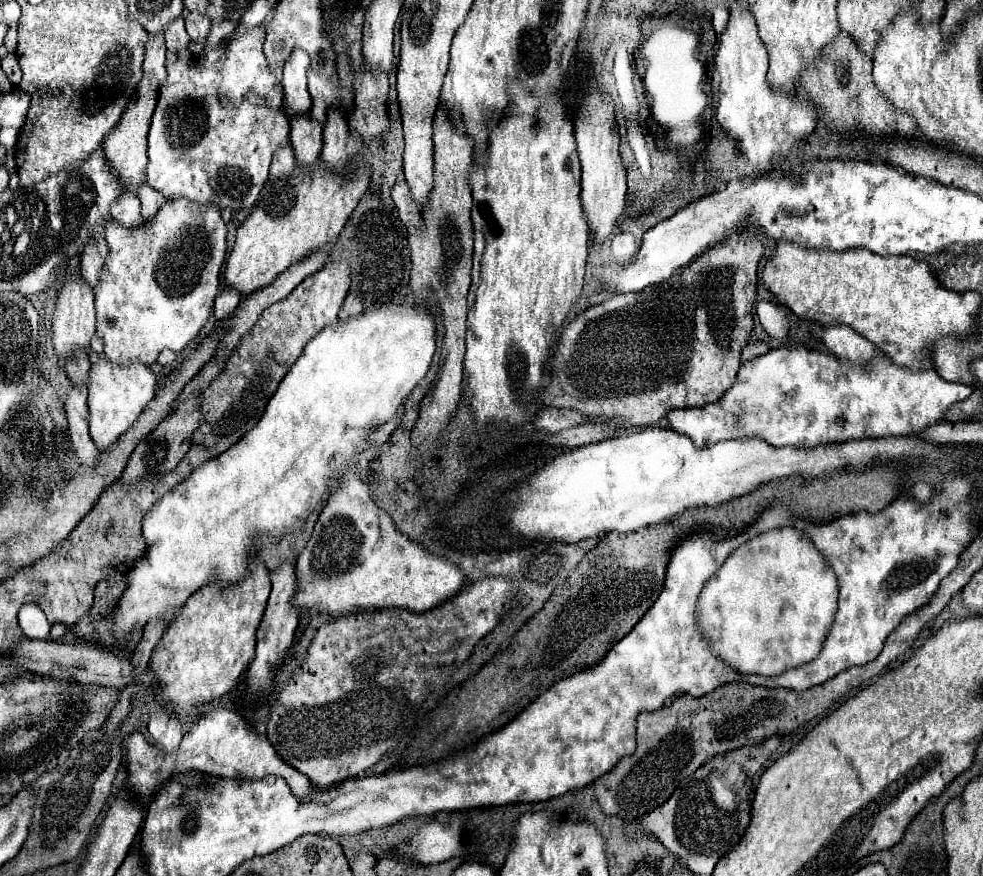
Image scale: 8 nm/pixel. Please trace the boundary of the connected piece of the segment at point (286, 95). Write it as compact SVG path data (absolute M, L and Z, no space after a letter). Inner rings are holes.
M295 48L283 66L283 104L289 116L305 114L311 108L311 96L307 90L307 66L309 56L301 48Z

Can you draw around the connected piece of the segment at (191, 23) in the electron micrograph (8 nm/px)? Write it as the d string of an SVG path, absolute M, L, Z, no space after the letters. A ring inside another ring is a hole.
M193 10L193 12L187 14L185 24L187 24L187 34L191 36L191 40L201 40L201 38L205 38L209 34L211 20L205 14Z

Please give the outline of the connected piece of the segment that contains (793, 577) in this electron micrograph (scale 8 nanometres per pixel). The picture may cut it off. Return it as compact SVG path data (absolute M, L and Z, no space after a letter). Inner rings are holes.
M777 528L737 548L705 582L695 624L711 652L731 670L771 678L819 656L835 622L837 600L837 576L811 538L797 528Z

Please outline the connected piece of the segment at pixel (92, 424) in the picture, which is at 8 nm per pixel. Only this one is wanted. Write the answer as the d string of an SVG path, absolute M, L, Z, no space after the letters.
M101 356L91 364L89 370L89 434L99 450L109 448L121 434L129 430L129 426L139 418L139 414L147 408L147 404L155 398L157 378L153 370L145 364L119 366Z

